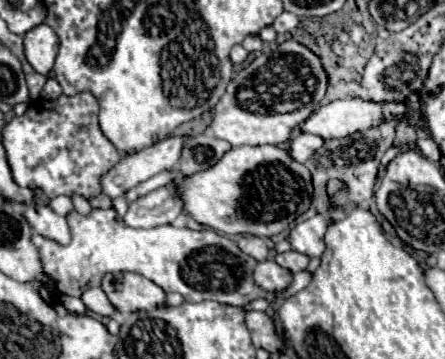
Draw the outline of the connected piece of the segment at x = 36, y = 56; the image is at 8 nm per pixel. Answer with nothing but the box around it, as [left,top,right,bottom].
[24,23,58,75]

